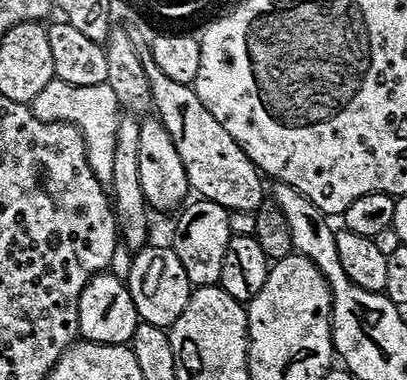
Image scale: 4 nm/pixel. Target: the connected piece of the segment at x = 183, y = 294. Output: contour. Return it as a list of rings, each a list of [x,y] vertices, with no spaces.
[[[171,247],[147,248],[140,248],[134,254],[125,277],[127,288],[131,290],[142,324],[170,330],[171,326],[177,323],[177,319],[181,319],[185,307],[189,307],[193,286],[189,275],[185,275],[185,267]]]

